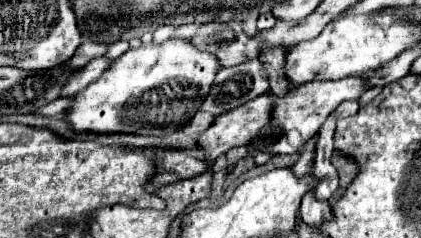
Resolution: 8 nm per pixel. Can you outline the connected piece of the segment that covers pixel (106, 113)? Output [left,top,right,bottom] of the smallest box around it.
[65,40,217,136]

